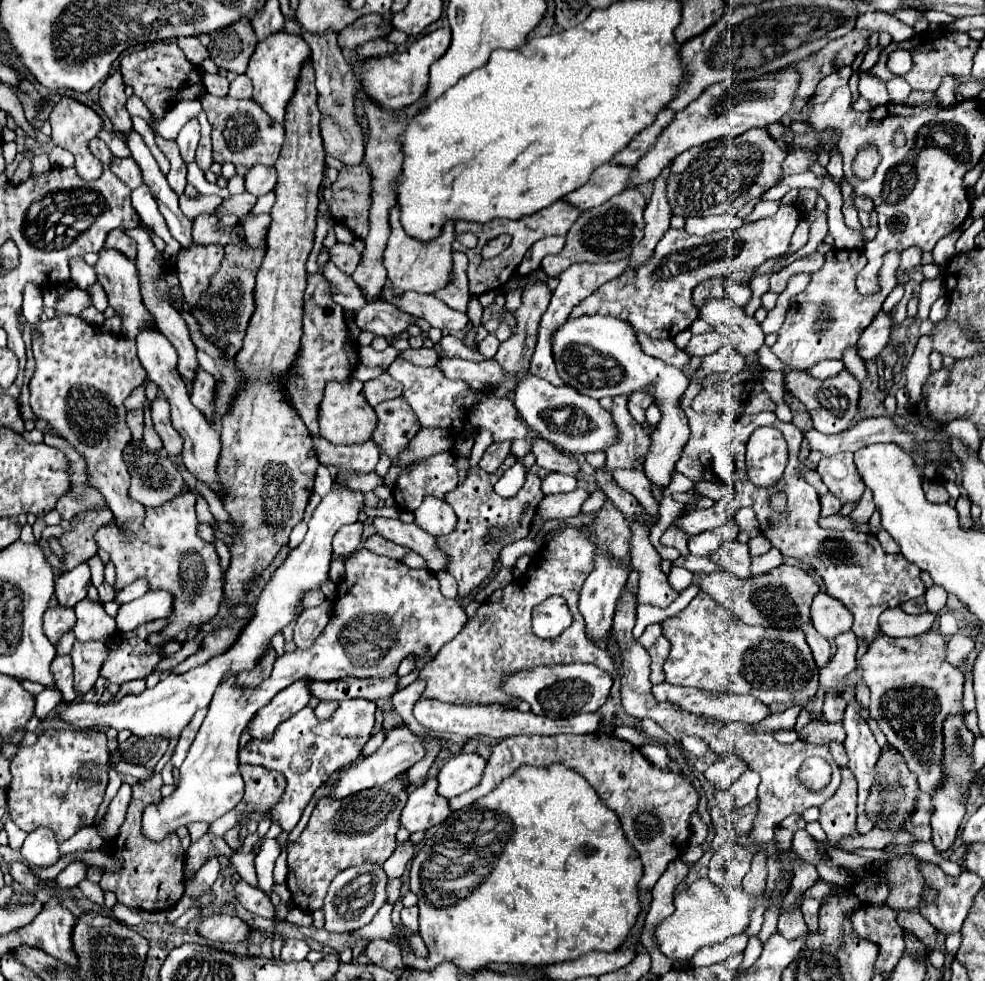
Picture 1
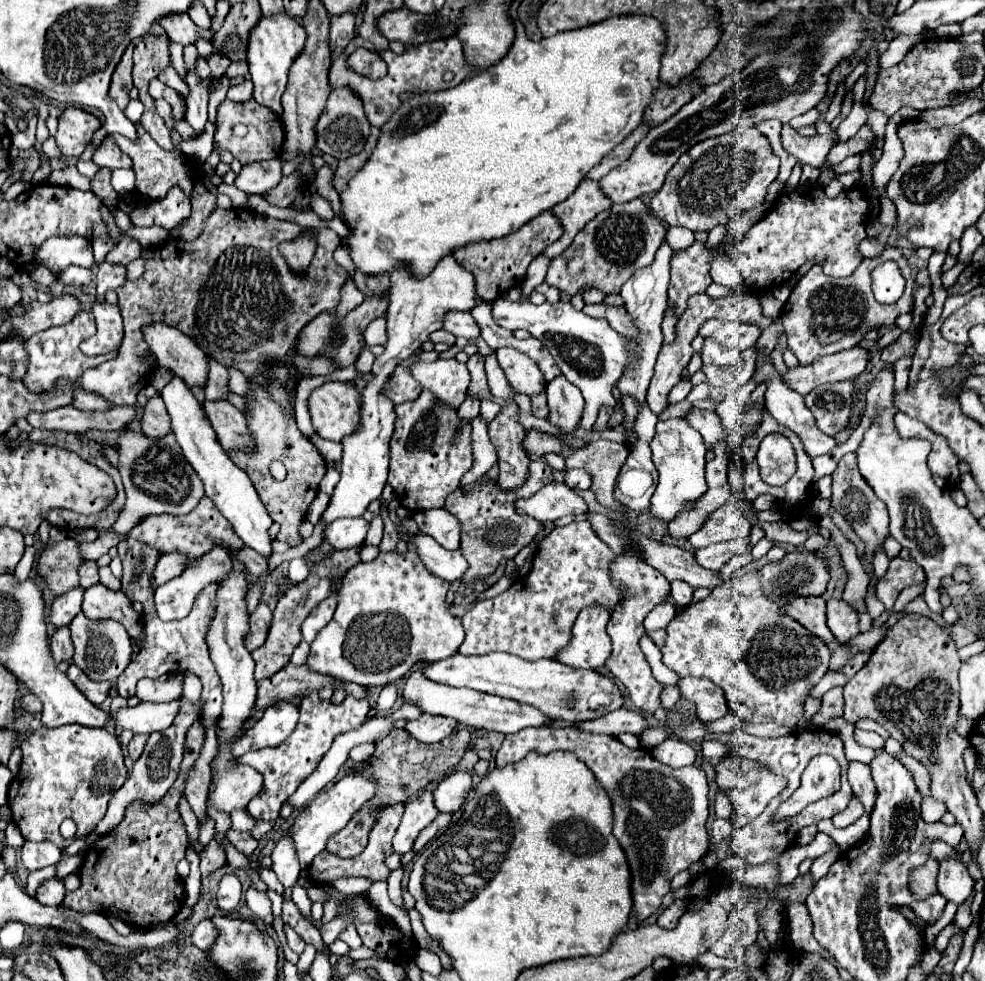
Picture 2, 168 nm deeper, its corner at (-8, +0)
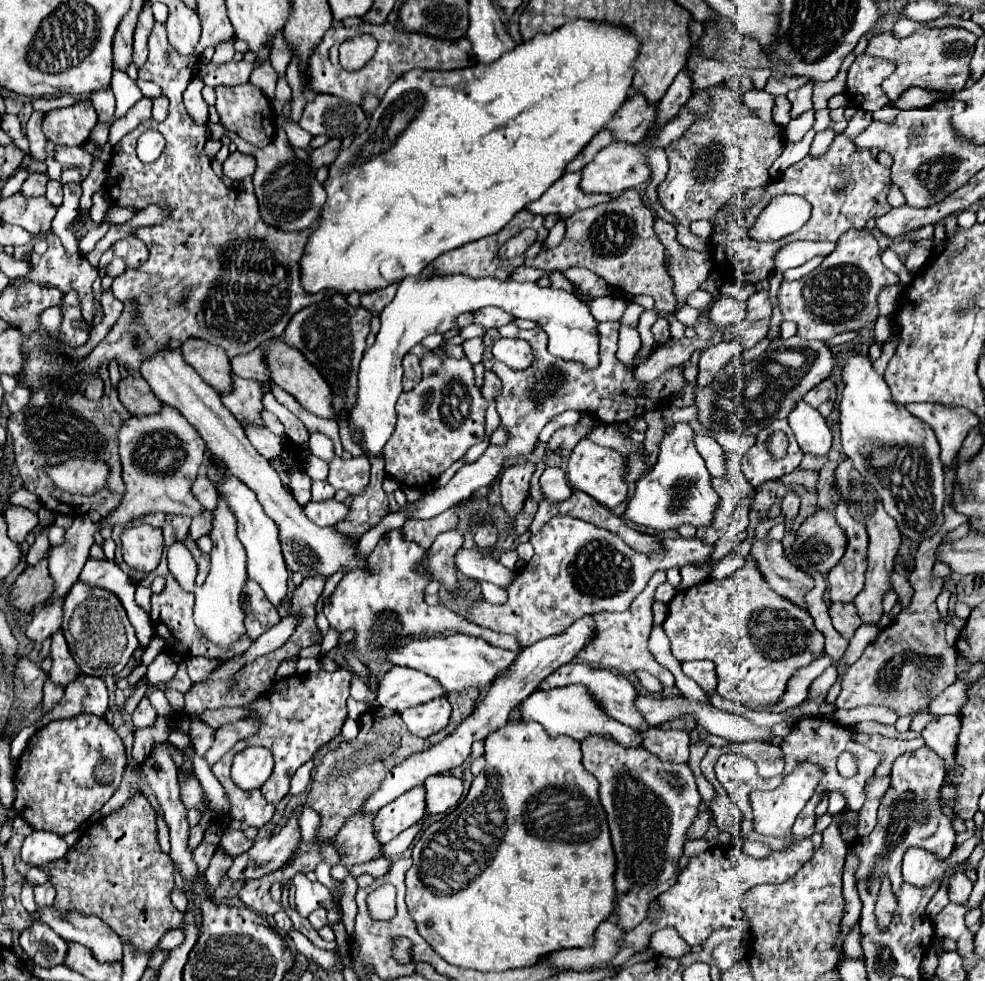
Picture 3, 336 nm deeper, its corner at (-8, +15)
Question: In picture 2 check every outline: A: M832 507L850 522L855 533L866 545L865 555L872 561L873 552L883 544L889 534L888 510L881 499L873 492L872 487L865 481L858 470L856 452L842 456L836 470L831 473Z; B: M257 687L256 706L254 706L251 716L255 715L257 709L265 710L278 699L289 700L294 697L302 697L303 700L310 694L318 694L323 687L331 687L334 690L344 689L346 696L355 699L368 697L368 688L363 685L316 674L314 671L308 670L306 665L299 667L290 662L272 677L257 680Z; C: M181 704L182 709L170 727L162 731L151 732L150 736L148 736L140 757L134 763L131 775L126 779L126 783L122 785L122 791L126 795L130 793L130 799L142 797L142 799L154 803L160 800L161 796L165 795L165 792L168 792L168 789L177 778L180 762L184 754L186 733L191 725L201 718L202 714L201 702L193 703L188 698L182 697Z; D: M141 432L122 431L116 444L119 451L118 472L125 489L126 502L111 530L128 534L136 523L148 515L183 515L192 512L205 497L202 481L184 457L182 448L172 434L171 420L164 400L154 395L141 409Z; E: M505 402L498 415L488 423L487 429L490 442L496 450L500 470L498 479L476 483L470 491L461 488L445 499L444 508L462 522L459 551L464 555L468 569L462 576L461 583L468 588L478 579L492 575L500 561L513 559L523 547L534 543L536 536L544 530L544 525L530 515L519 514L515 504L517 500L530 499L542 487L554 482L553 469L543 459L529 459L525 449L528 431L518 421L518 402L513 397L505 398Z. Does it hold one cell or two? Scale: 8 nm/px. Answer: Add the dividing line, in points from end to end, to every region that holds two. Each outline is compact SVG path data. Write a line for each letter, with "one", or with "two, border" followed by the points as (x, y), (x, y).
A: one
B: one
C: one
D: two, border (141, 432), (151, 437), (171, 434)
E: two, border (531, 460), (527, 465), (525, 479), (518, 486), (503, 488), (497, 482), (497, 479)

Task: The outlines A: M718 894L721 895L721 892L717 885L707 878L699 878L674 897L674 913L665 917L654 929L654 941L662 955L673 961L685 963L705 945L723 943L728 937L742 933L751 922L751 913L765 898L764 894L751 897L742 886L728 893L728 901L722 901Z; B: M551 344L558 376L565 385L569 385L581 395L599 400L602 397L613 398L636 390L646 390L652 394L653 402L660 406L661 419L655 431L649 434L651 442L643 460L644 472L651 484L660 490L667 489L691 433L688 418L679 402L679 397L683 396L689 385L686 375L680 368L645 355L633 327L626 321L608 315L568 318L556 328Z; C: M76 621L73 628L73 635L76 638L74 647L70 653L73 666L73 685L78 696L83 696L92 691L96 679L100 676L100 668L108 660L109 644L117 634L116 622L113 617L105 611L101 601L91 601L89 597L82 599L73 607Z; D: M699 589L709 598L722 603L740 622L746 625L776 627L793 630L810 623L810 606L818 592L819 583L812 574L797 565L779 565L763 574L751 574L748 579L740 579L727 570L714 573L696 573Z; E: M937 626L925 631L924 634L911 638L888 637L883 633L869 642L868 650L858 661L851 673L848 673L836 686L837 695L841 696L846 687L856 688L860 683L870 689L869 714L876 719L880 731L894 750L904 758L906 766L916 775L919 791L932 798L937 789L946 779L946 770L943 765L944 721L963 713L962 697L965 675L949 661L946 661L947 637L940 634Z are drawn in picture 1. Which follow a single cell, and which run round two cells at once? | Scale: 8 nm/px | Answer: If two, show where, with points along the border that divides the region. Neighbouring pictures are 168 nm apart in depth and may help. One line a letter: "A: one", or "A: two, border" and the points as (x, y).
A: one
B: one
C: two, border (76, 640), (95, 640), (108, 644)
D: one
E: one

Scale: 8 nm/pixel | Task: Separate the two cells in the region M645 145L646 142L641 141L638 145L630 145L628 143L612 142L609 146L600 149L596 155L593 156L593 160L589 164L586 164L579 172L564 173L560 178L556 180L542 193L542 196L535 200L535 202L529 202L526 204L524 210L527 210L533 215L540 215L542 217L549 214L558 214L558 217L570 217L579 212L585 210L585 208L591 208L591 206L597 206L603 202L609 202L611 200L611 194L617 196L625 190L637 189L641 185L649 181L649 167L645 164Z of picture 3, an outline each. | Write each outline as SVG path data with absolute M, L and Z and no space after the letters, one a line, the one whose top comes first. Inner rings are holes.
M641 141L638 145L612 142L600 149L593 160L581 170L580 189L585 194L608 194L617 196L625 190L637 189L649 181L649 167L645 164L645 145Z
M581 171L564 173L546 192L542 193L538 200L526 204L524 210L542 217L549 214L570 217L575 212L611 200L611 196L608 194L589 195L581 192L580 179Z

